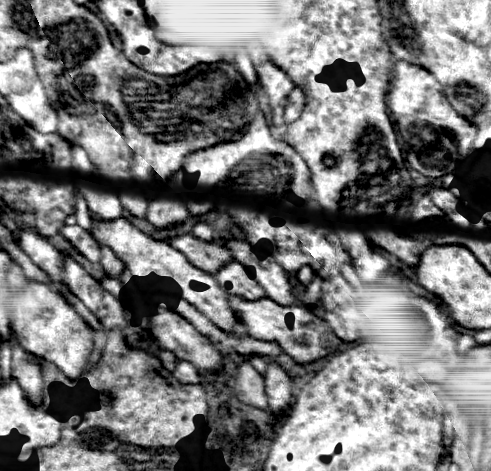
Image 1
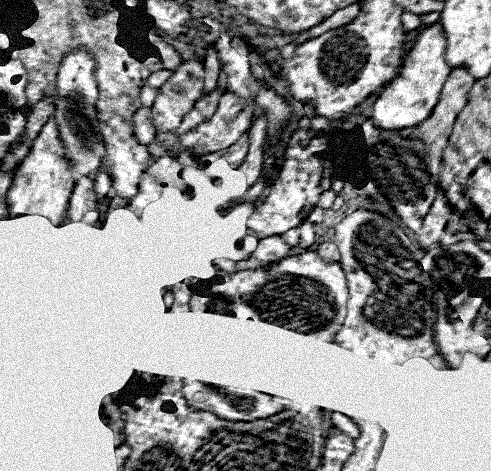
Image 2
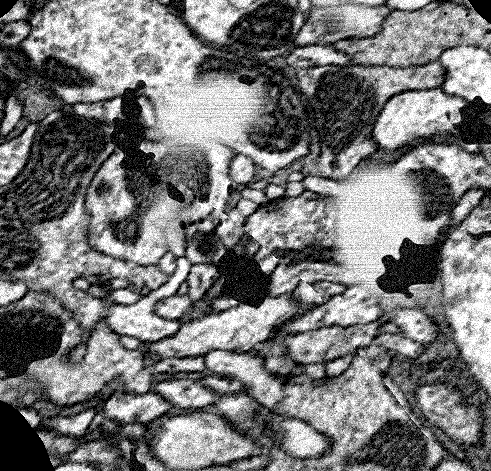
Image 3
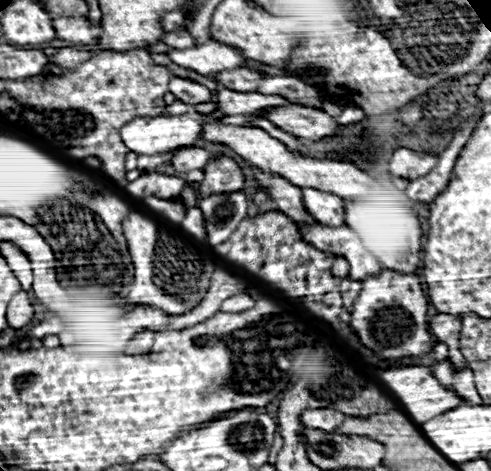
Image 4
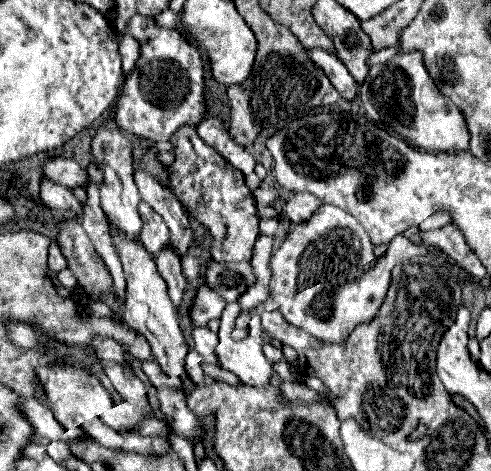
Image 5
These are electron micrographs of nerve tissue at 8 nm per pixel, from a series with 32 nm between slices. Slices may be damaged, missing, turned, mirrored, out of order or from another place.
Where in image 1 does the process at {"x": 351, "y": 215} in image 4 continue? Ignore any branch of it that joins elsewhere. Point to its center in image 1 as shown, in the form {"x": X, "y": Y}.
{"x": 306, "y": 337}

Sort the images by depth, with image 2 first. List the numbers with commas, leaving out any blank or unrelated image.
2, 3, 5, 1, 4

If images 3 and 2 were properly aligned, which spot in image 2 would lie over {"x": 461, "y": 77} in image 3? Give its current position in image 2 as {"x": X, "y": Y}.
{"x": 467, "y": 45}

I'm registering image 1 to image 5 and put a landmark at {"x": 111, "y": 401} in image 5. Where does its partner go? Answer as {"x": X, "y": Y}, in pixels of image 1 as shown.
{"x": 57, "y": 292}

